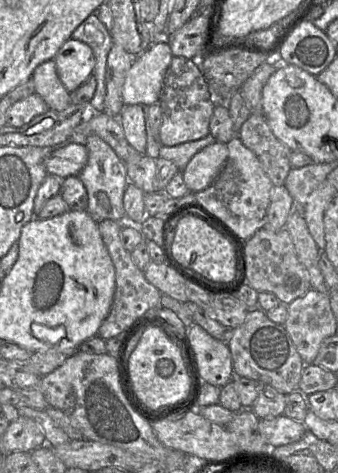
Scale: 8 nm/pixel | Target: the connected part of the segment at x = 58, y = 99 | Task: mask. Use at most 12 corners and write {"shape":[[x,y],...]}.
{"shape":[[54,59],[38,65],[34,92],[50,110],[72,103],[59,79]]}

